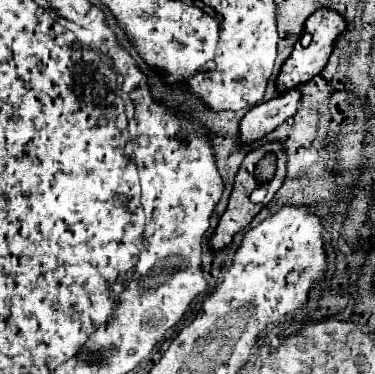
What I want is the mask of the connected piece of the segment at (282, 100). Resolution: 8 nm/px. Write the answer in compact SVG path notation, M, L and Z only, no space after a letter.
M293 88L269 102L263 102L251 108L241 120L239 142L245 146L273 132L279 124L283 124L287 118L291 118L297 112L299 100L301 100L299 88Z

